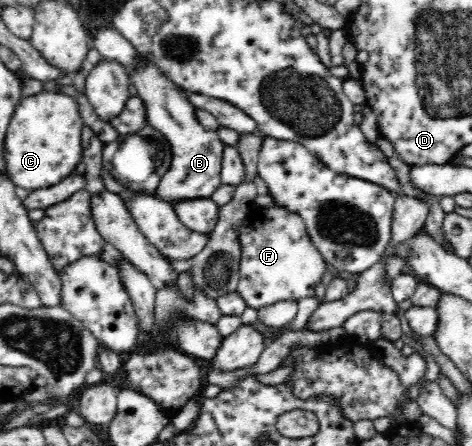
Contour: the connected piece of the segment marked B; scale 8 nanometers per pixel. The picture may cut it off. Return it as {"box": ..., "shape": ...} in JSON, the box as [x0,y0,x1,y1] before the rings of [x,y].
{"box":[127,53,225,203],"shape":[[[138,53],[138,61],[132,69],[127,69],[130,83],[138,90],[138,97],[146,108],[147,125],[157,129],[170,145],[172,161],[168,171],[160,179],[155,193],[158,198],[171,203],[182,200],[200,200],[210,198],[220,187],[222,153],[225,143],[217,131],[200,125],[195,116],[196,107],[188,101],[188,93],[178,86],[155,63]]]}

